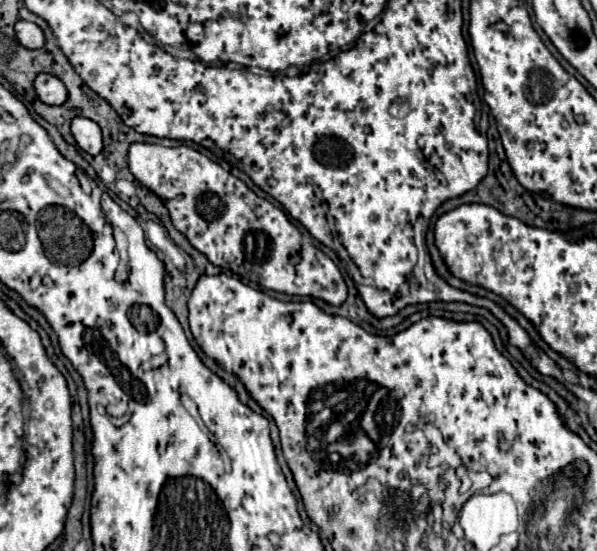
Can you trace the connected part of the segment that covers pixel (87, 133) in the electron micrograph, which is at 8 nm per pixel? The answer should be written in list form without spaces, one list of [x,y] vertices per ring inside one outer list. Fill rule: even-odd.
[[[86,117],[72,119],[72,135],[82,151],[90,155],[98,155],[102,151],[102,133],[92,119]]]

